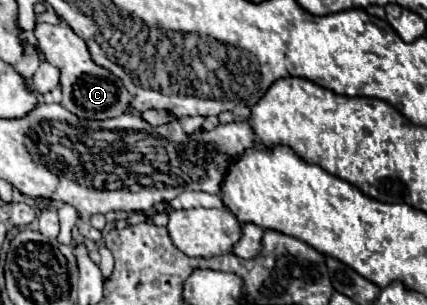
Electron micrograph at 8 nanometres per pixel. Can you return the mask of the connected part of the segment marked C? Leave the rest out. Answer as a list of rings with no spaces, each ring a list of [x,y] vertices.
[[[38,22],[34,28],[34,36],[40,44],[40,50],[46,54],[46,60],[56,68],[60,68],[62,72],[60,82],[62,82],[64,108],[68,108],[78,118],[86,118],[86,120],[106,120],[124,114],[124,108],[130,106],[132,96],[128,94],[128,90],[118,78],[114,78],[108,70],[92,62],[84,40],[78,38],[68,24],[52,26],[52,24]]]

